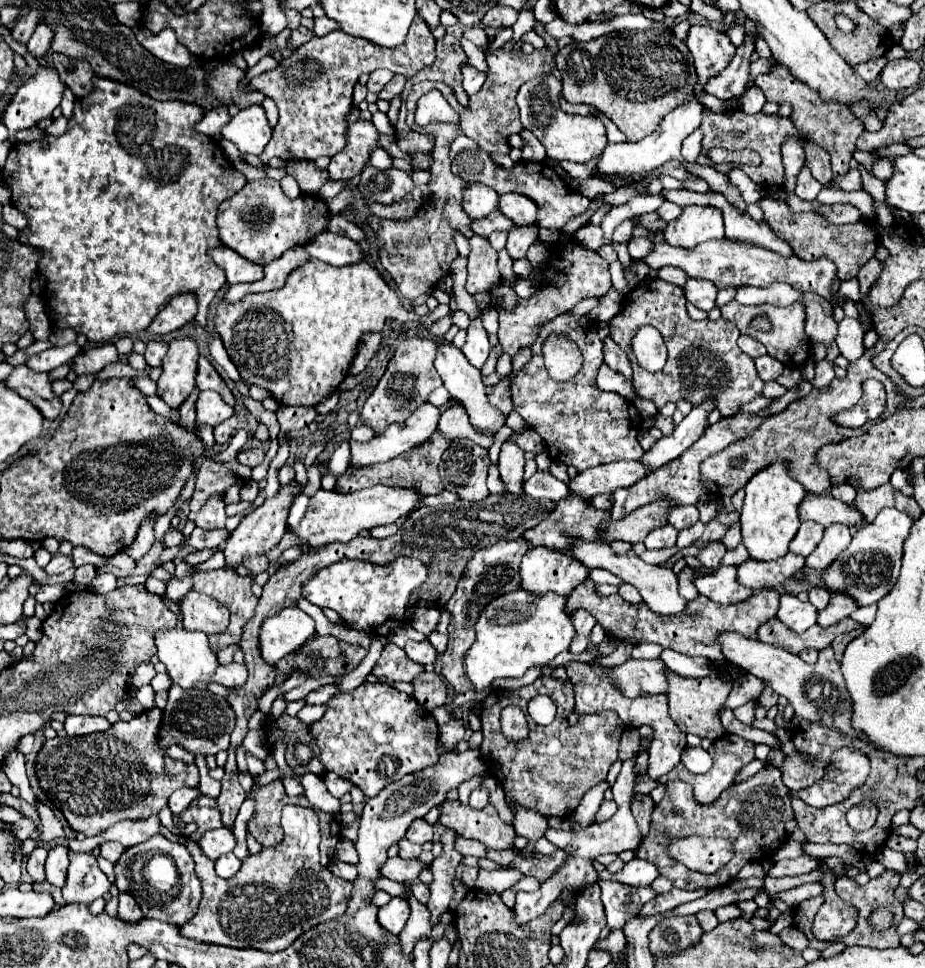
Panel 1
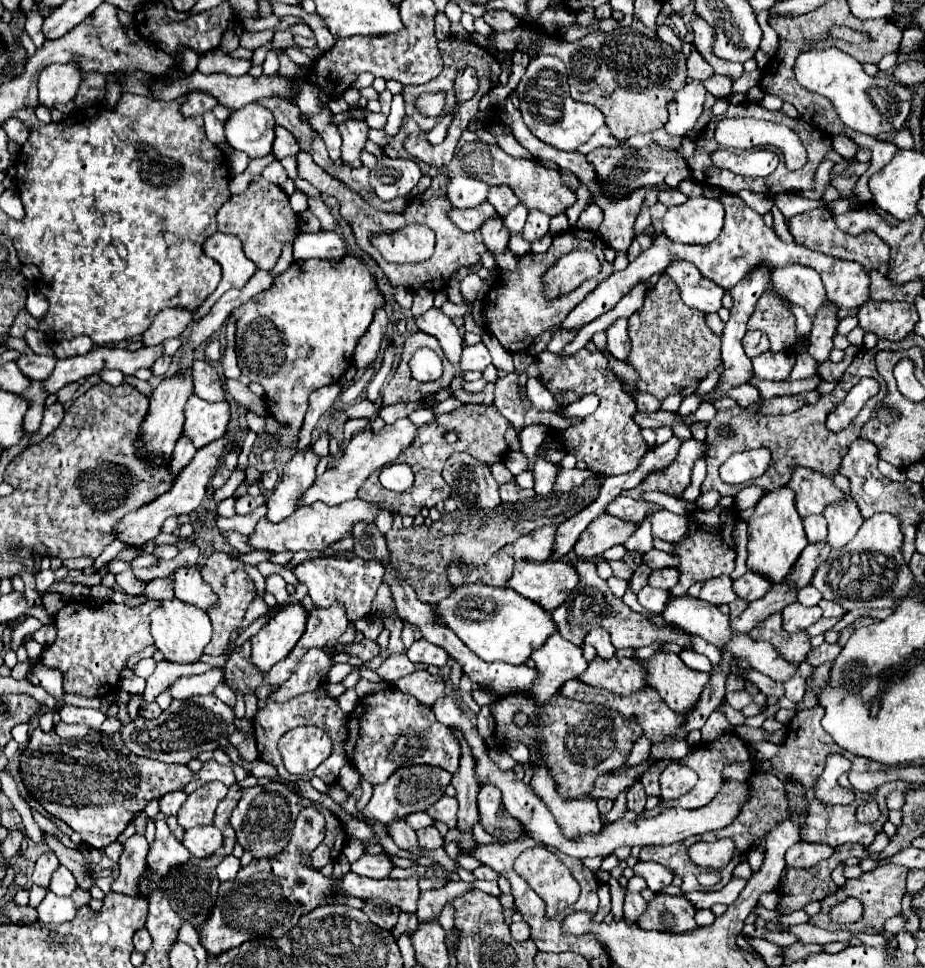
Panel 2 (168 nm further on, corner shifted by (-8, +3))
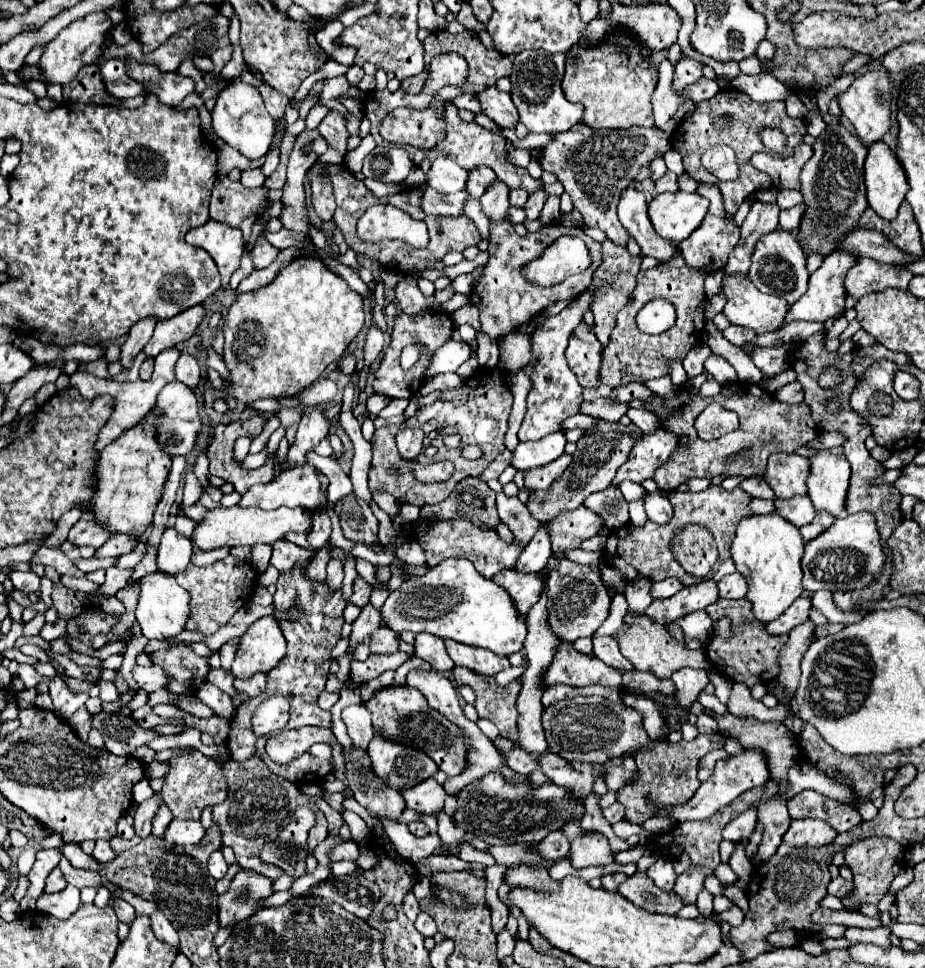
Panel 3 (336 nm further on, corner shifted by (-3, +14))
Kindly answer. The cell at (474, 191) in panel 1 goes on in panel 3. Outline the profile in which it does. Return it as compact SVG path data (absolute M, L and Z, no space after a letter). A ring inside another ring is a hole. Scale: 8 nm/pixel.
M437 157L431 163L431 169L425 175L425 183L439 193L457 193L465 189L467 171L455 165L455 161L447 157Z

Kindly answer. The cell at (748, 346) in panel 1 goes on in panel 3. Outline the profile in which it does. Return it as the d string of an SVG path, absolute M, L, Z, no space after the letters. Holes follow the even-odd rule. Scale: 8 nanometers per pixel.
M731 325L731 327L727 327L725 331L723 331L723 337L727 339L727 341L731 341L733 345L739 345L739 347L743 347L745 343L749 343L749 341L753 341L755 339L755 331L753 329L745 329L745 327L737 327L737 325Z

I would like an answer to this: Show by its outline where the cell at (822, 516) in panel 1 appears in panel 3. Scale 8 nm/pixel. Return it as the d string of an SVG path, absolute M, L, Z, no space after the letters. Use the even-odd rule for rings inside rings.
M775 453L767 465L765 481L771 485L779 499L791 499L795 495L805 495L805 479L809 475L807 457L795 453Z

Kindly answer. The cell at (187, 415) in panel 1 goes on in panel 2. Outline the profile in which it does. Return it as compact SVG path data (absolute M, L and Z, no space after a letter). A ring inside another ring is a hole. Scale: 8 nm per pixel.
M184 434L181 435L179 440L176 442L176 448L174 448L174 454L172 454L172 464L170 464L170 470L174 472L174 474L178 474L190 460L192 460L192 456L196 454L196 448L194 448L194 444L192 444L191 440L188 436Z

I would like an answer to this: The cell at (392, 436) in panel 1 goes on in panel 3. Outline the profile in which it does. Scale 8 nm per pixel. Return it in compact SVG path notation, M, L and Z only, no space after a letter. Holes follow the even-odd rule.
M313 465L281 471L271 483L253 485L239 501L241 507L259 507L271 511L277 507L325 507L327 497L319 489L319 475Z

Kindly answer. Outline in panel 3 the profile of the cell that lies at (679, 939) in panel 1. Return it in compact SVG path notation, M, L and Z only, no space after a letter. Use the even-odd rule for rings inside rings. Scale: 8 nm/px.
M635 873L627 877L617 887L617 891L631 903L647 909L649 913L675 915L683 907L683 901L673 891L667 893L657 889L657 885L647 877L647 873Z

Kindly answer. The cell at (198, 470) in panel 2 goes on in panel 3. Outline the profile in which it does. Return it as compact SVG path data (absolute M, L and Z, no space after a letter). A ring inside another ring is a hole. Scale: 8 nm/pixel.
M79 519L79 523L75 523L69 531L69 537L67 537L73 545L81 547L81 545L93 545L95 549L101 547L107 539L109 539L109 533L95 525L93 521L87 521L87 519Z

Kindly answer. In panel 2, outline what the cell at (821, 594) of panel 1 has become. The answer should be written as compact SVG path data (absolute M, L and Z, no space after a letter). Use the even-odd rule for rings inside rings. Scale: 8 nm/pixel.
M820 600L820 602L818 602L818 606L824 610L824 616L826 616L826 618L830 618L830 616L842 616L842 614L846 614L846 610L844 610L840 604L836 604L836 602L830 602L830 600Z

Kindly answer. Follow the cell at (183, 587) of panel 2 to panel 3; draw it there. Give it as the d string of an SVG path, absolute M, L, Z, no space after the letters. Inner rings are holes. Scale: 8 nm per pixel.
M167 527L161 537L161 545L157 553L157 567L163 573L175 575L187 567L191 553L193 553L191 539L183 537L173 527Z

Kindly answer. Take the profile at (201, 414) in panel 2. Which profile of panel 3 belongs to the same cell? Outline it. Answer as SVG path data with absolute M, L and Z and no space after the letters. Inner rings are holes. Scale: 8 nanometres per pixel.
M171 381L167 383L161 391L159 391L159 397L157 397L157 403L155 407L151 409L151 413L159 415L159 423L155 427L155 437L159 441L159 447L163 449L163 453L167 453L169 457L175 457L175 455L187 455L193 445L195 445L195 439L197 439L197 431L201 429L201 419L199 419L199 407L197 407L197 397L195 393L185 387L183 383L179 381Z

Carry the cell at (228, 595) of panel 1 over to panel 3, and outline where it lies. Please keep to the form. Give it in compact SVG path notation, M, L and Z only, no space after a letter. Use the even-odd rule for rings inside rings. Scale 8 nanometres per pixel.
M227 555L225 559L209 567L187 565L187 569L183 569L183 573L177 573L175 579L191 597L187 631L197 631L207 637L221 629L225 623L229 623L229 619L251 600L256 587L257 571L247 561Z

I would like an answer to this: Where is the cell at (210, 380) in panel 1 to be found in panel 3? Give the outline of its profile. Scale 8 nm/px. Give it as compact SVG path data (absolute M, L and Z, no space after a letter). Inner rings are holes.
M181 353L177 365L175 365L175 377L177 381L185 383L187 387L195 387L201 381L201 369L197 365L197 359L189 353Z

